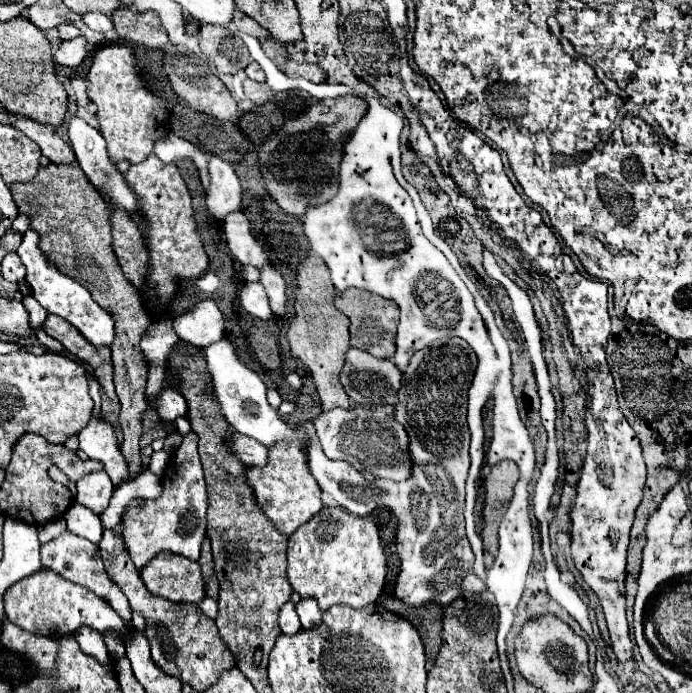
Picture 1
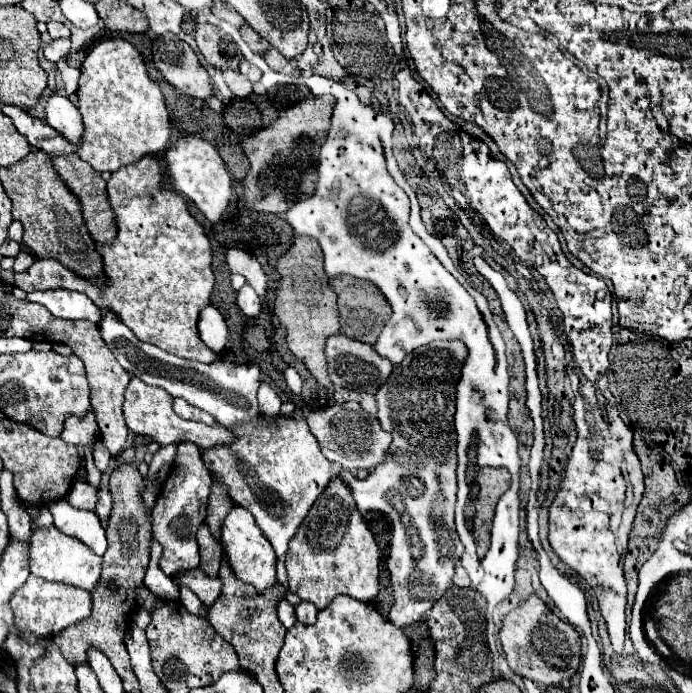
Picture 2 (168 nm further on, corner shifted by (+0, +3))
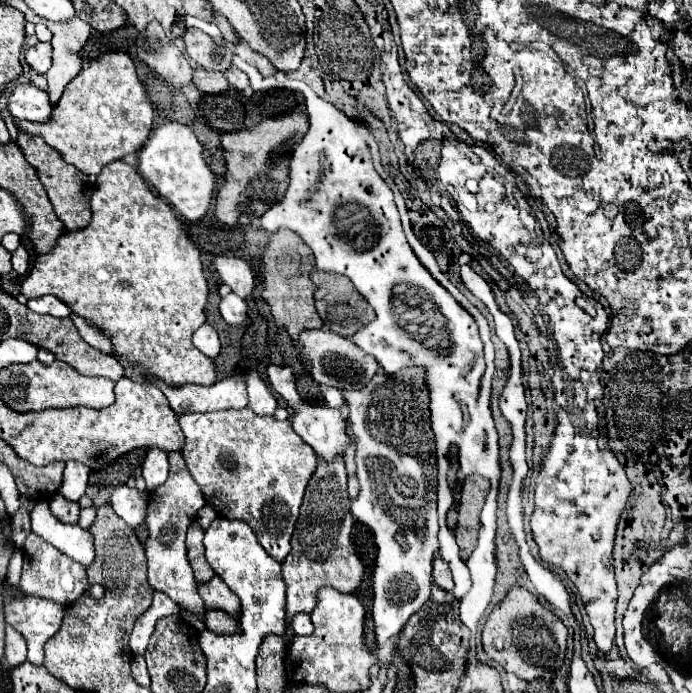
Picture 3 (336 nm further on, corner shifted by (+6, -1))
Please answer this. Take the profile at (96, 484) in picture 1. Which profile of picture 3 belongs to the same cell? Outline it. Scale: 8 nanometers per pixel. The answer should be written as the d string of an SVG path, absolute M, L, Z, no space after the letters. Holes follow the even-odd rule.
M56 494L50 500L50 512L62 520L64 524L76 524L78 522L78 514L80 514L80 506L78 502L70 502L66 498L62 498L60 494Z

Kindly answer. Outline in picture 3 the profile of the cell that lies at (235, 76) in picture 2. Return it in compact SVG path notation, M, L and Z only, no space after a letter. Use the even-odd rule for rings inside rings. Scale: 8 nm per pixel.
M196 68L194 74L192 74L192 84L202 90L204 94L222 94L226 92L230 86L228 86L228 80L222 72L208 72L204 68Z

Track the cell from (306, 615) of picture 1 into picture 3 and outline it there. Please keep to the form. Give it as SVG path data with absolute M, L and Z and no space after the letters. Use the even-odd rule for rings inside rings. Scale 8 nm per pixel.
M296 614L292 618L292 630L294 634L310 634L314 628L312 628L312 622L310 622L310 616L308 614Z

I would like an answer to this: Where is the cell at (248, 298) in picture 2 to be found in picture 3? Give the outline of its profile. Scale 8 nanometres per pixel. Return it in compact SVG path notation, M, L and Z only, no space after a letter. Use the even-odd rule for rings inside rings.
M236 294L224 296L224 298L220 300L218 310L220 310L220 316L224 318L224 322L234 324L234 326L242 324L242 322L248 318L248 314L246 314L246 312L248 312L246 302L244 302L240 296L236 296Z

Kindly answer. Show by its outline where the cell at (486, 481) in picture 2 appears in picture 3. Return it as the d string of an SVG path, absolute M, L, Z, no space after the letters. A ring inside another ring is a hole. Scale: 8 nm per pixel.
M472 474L462 484L462 496L458 502L458 524L456 524L456 540L460 546L460 556L466 560L470 552L476 548L480 510L490 490L490 482L478 474Z

